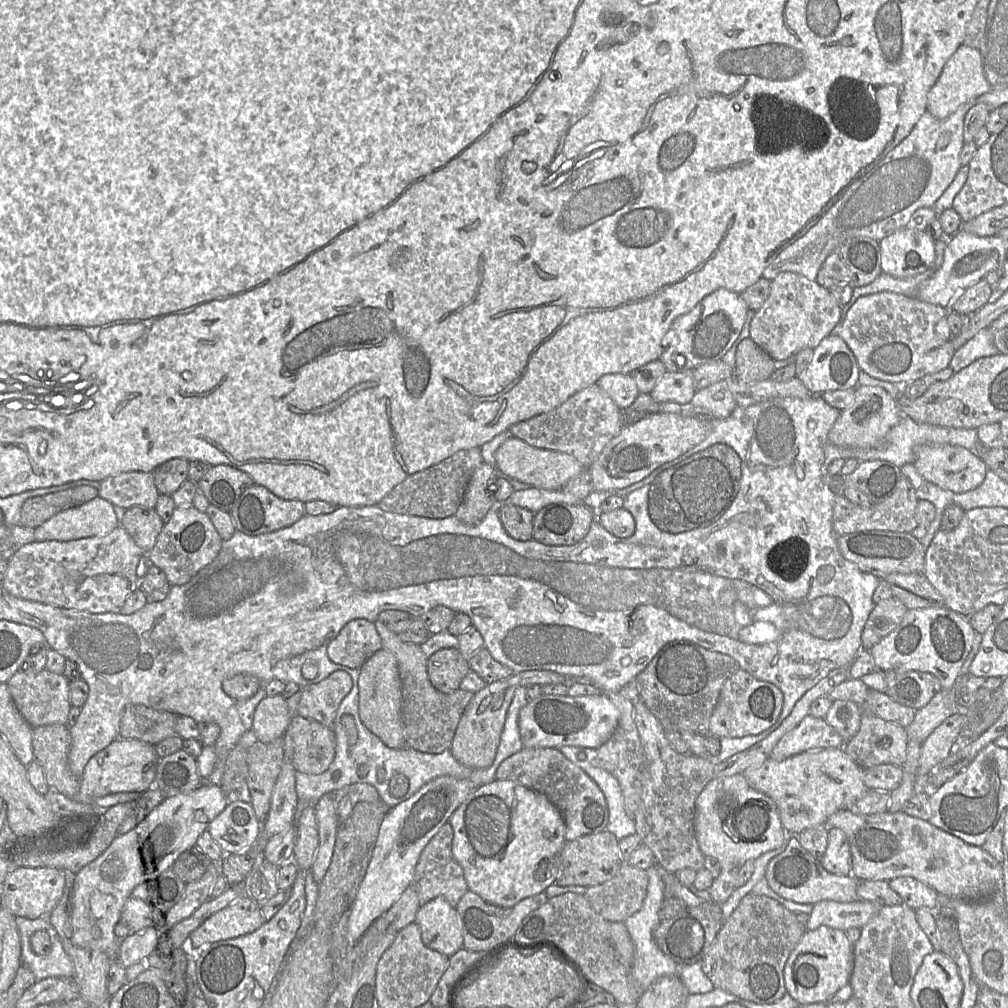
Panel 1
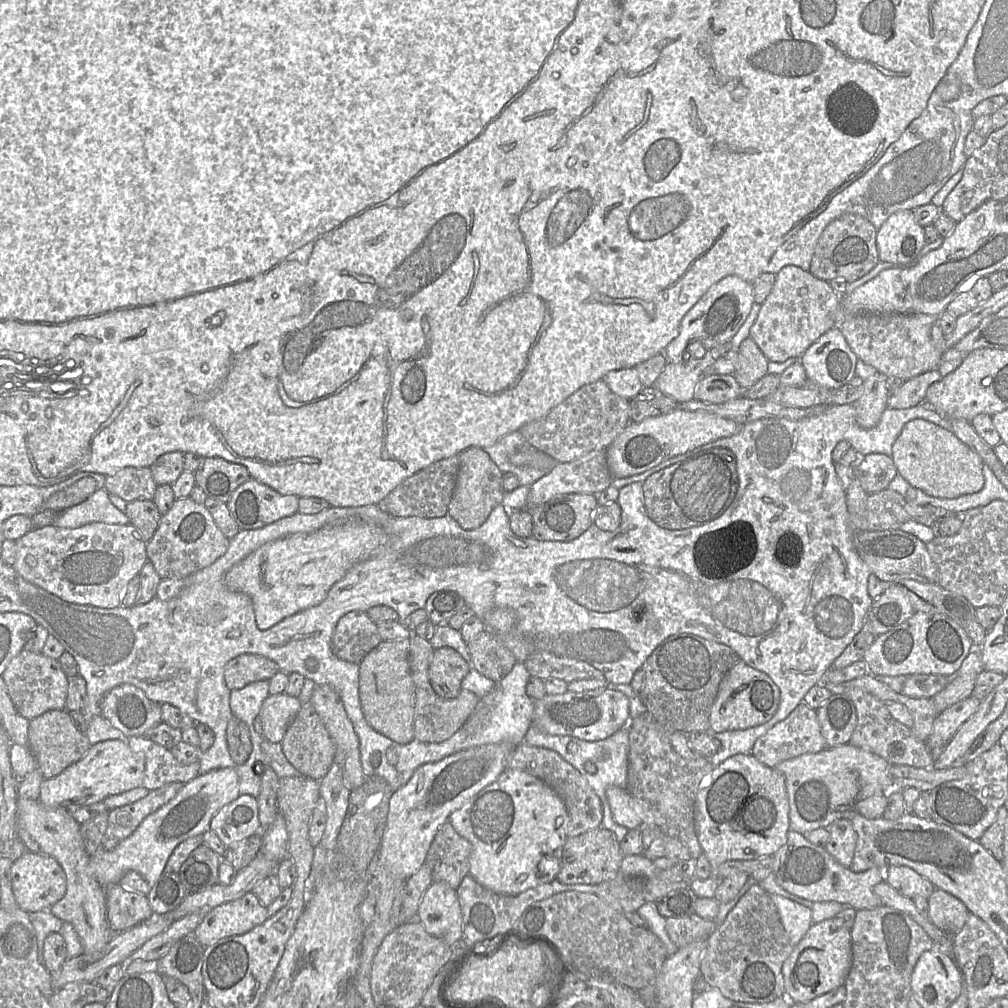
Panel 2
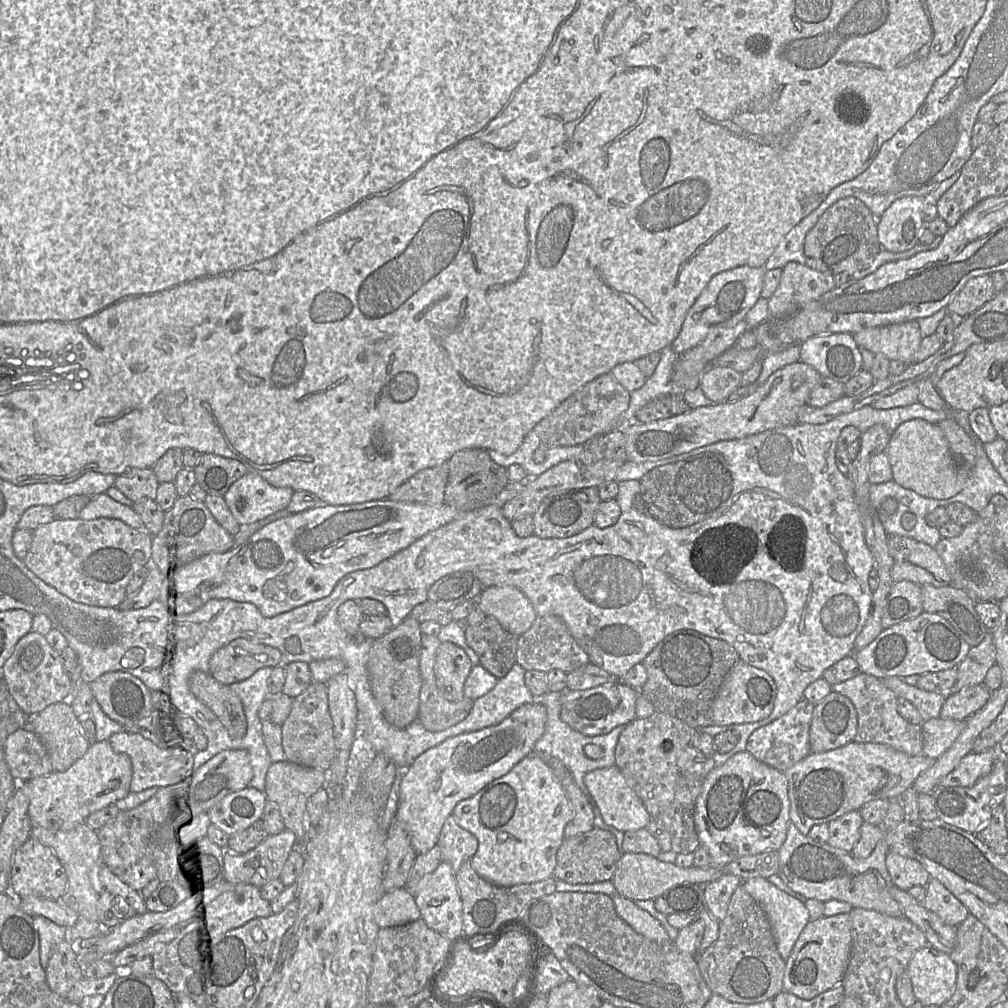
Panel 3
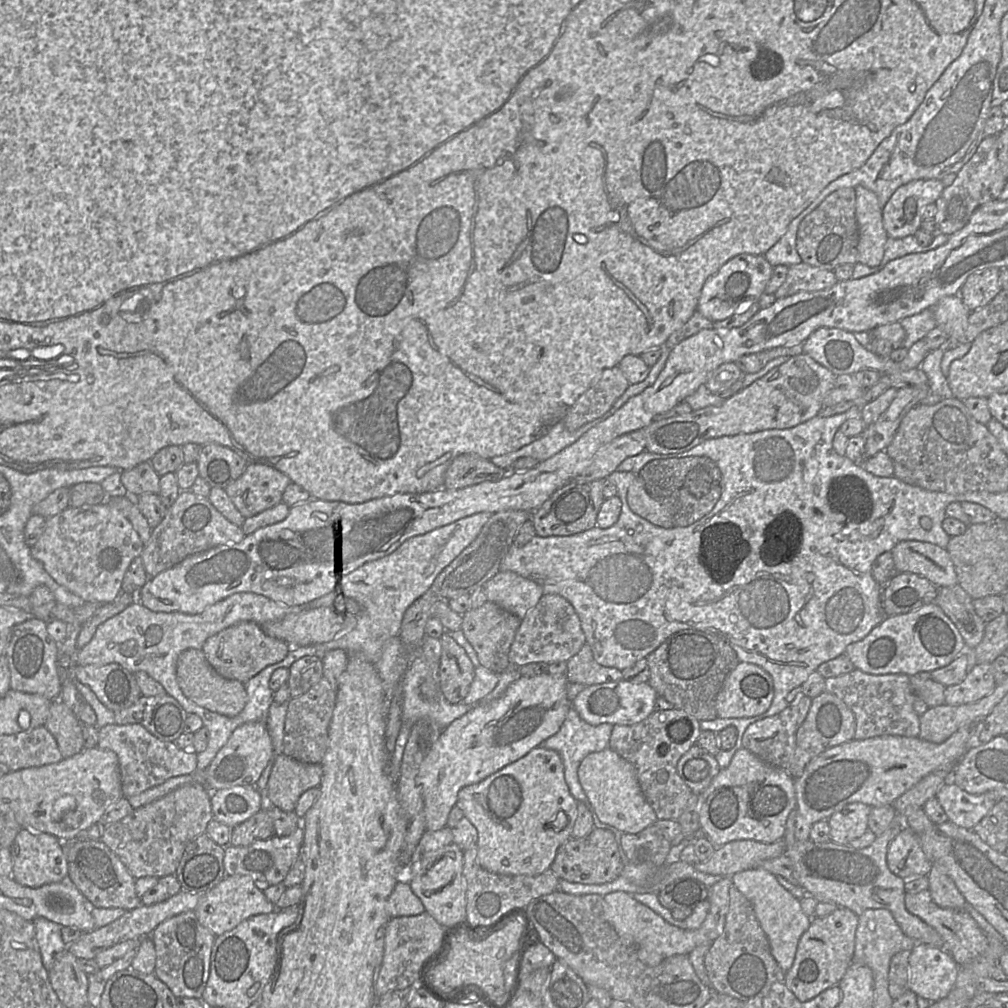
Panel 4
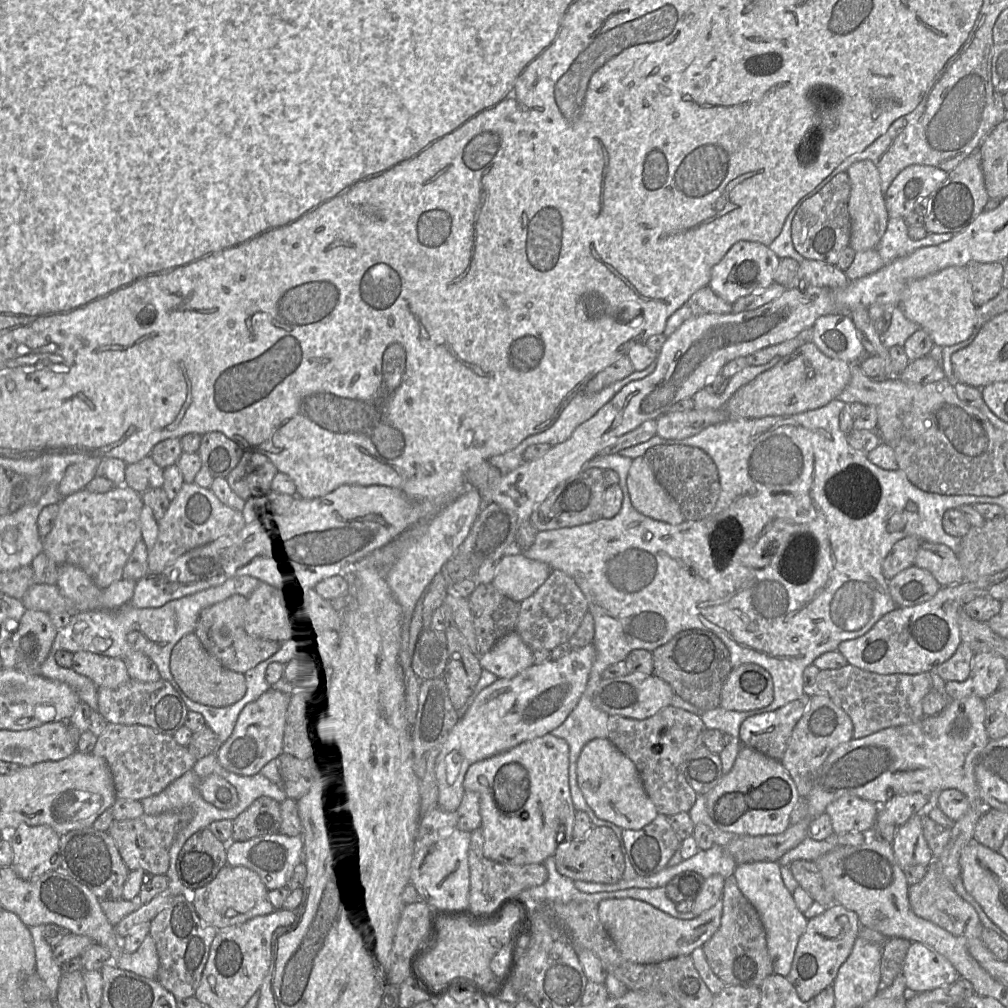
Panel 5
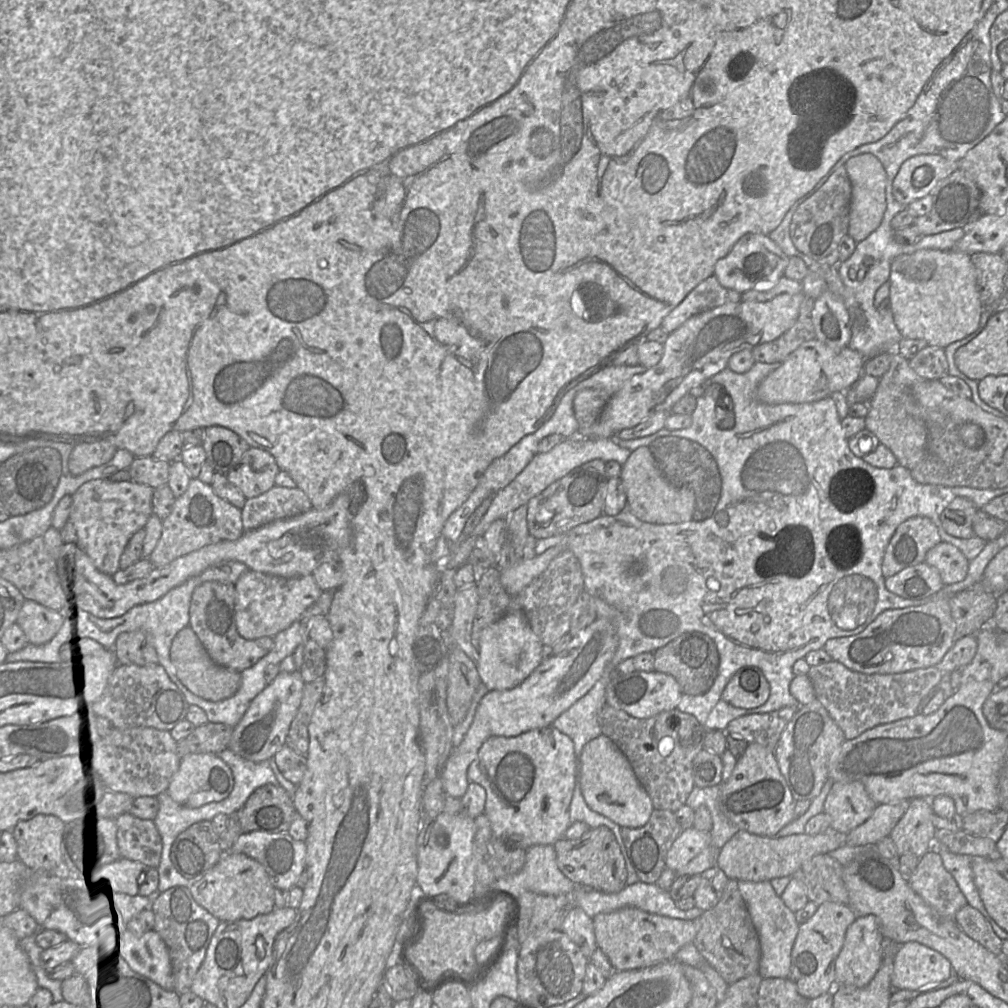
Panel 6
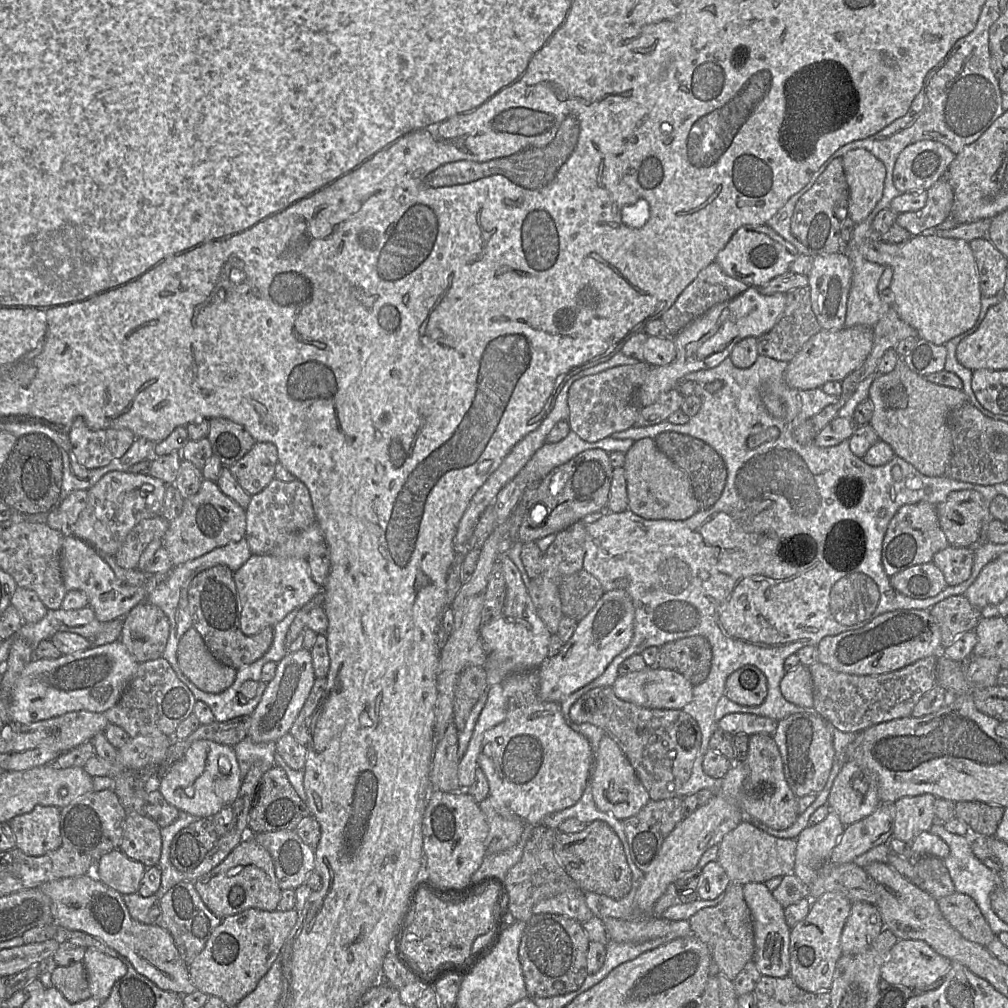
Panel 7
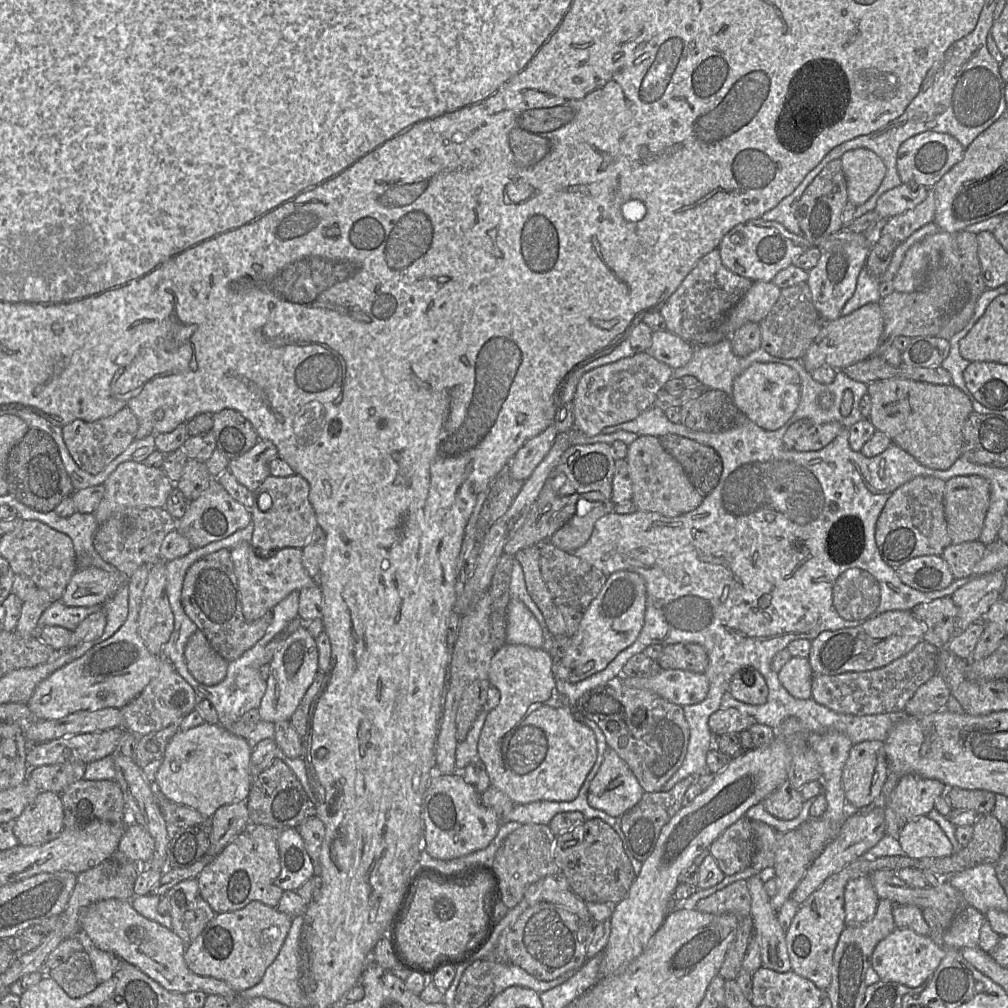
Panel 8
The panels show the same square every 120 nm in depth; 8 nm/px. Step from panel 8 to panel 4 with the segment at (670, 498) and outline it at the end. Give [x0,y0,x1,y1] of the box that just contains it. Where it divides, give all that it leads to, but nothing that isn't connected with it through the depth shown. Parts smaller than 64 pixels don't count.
[627,476,675,528]

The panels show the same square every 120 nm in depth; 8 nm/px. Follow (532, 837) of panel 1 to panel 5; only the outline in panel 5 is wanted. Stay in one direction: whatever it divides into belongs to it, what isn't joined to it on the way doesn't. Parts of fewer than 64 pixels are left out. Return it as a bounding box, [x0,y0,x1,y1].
[463,733,576,865]

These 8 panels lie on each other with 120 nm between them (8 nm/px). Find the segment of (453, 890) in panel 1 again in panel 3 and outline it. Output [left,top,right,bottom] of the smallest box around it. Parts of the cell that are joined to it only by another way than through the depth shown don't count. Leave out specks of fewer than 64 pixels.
[436,814,478,872]

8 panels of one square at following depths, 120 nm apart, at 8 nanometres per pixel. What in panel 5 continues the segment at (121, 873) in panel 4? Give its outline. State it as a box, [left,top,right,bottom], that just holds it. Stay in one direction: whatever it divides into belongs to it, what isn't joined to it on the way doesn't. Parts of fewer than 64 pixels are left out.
[60,827,130,901]

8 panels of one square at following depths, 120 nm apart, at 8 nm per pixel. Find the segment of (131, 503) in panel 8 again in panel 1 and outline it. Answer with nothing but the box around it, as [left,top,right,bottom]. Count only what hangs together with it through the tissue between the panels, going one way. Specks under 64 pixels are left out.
[1,526,147,614]

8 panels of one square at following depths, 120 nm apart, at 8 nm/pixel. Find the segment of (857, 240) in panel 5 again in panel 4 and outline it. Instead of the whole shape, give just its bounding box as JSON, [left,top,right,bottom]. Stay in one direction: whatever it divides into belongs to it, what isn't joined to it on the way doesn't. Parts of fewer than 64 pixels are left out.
[854,186,888,266]

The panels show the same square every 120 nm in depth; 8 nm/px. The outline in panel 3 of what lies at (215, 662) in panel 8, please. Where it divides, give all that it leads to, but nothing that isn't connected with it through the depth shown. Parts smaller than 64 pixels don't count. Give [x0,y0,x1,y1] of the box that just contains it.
[189,671,247,737]

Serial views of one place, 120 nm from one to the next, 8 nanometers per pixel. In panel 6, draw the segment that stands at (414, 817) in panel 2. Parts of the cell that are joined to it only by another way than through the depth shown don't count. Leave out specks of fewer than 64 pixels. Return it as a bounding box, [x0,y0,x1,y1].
[441,618,619,798]

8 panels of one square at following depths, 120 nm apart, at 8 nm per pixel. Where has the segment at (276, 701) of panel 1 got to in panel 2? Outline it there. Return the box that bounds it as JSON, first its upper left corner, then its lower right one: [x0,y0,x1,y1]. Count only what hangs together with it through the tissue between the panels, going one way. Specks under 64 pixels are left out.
[258,692,301,743]

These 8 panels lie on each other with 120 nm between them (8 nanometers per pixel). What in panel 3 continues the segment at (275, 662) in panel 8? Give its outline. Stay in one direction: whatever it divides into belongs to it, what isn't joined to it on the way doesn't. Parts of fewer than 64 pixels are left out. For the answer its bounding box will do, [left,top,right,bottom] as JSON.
[172,749,253,825]

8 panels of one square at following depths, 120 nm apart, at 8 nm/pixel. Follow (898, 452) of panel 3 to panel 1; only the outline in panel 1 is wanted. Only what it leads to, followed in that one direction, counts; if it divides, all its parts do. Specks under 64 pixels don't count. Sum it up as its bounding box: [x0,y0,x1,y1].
[913,444,988,493]

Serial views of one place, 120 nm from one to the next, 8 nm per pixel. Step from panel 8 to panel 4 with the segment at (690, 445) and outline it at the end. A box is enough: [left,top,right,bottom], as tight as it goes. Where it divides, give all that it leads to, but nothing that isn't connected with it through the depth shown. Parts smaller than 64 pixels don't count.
[637,456,722,527]

